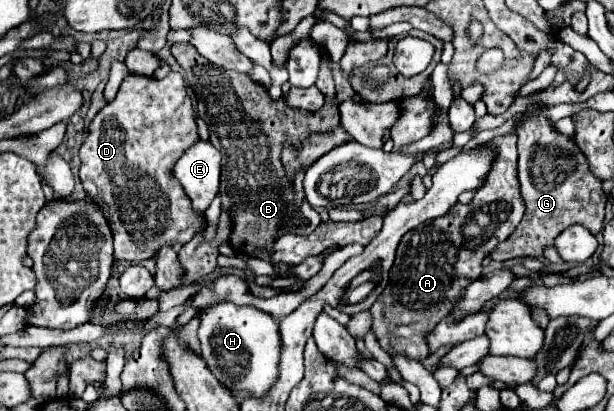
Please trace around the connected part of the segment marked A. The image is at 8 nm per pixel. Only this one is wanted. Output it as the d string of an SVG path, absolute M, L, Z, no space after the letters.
M514 133L490 139L486 149L492 149L496 155L474 201L470 205L456 203L446 215L410 229L396 249L390 281L370 307L372 333L388 353L402 353L414 361L424 361L430 355L424 335L446 317L456 301L460 301L466 285L480 277L482 259L516 229L524 215L516 171L518 153Z

